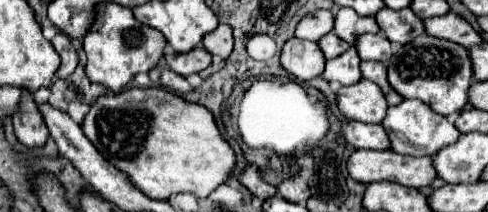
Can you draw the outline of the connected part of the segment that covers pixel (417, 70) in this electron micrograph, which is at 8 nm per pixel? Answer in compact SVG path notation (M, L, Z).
M426 34L418 36L410 44L402 46L388 62L388 82L390 86L402 96L402 98L416 98L428 104L436 114L450 116L460 112L468 102L466 102L466 90L472 82L472 66L470 66L470 56L464 46L456 46L454 42L438 40L438 38L426 38Z

